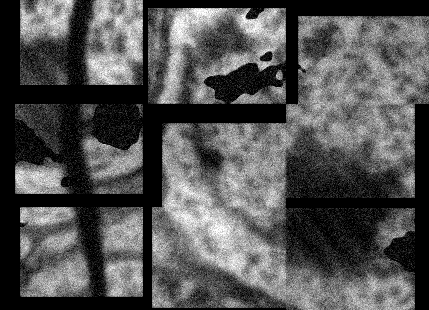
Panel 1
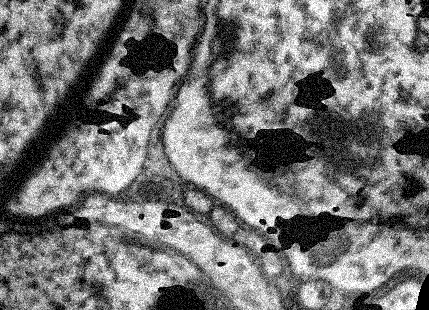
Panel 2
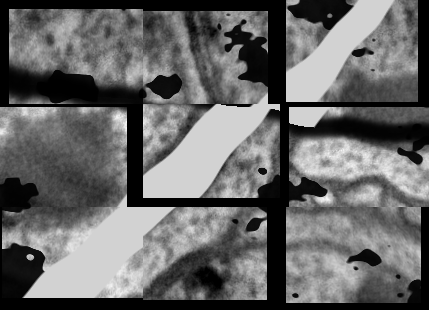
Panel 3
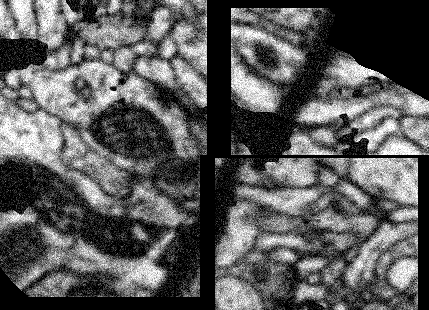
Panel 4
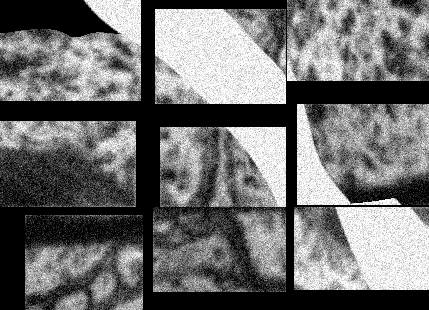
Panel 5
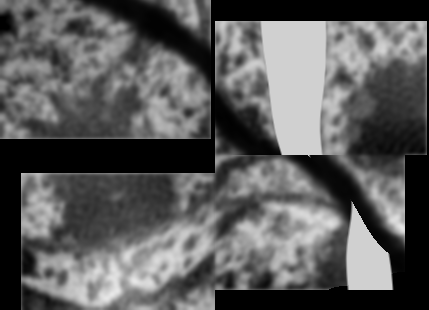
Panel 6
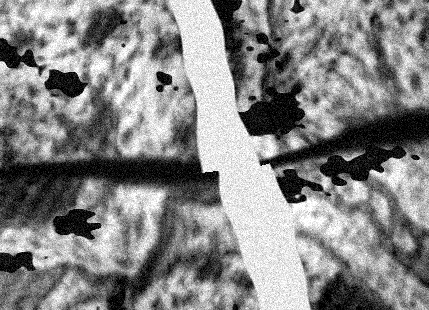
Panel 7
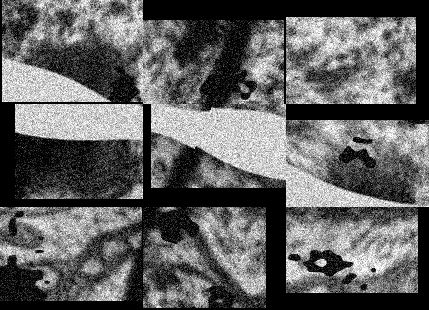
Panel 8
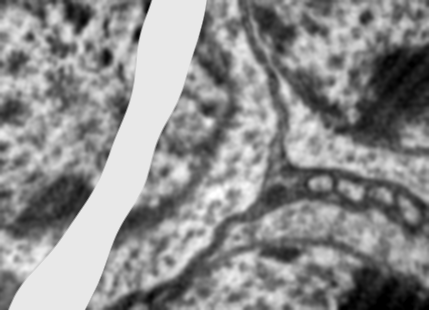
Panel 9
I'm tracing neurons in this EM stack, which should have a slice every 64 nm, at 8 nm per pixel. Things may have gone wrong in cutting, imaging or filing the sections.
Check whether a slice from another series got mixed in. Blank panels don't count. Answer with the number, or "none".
4

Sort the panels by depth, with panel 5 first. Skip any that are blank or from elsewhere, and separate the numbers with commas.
5, 3, 1, 6, 7, 8, 9, 2

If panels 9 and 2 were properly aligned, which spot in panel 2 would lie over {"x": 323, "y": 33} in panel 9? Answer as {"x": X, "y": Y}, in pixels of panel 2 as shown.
{"x": 268, "y": 60}

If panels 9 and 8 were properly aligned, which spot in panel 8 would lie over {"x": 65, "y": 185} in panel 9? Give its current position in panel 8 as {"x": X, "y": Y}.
{"x": 364, "y": 178}

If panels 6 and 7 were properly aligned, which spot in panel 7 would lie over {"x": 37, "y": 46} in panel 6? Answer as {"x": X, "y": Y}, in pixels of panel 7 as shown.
{"x": 16, "y": 95}

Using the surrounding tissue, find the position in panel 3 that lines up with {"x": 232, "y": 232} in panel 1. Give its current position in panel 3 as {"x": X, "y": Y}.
{"x": 185, "y": 214}

